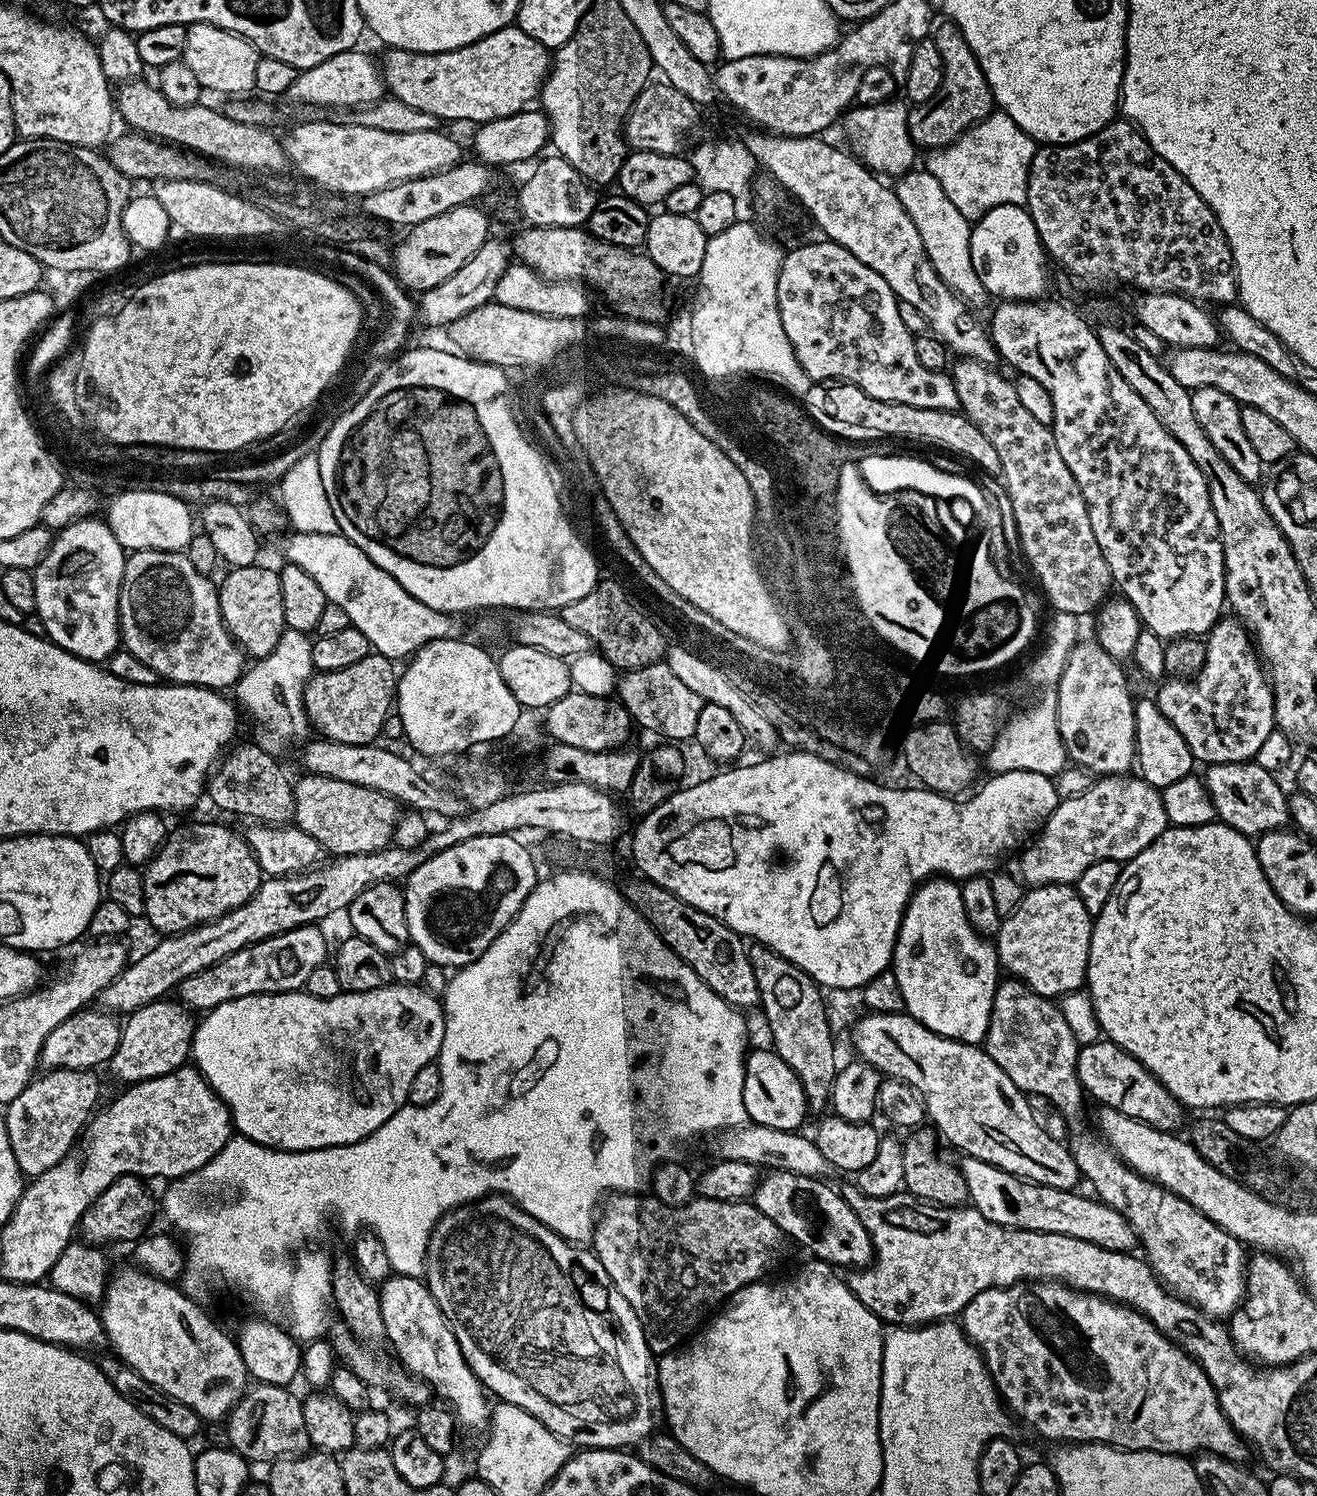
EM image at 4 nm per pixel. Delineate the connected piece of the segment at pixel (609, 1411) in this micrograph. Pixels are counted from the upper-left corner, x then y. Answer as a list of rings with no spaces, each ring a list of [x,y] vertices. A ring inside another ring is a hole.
[[[493,1194],[483,1196],[480,1200],[473,1200],[471,1204],[461,1204],[458,1208],[451,1208],[432,1228],[428,1239],[428,1256],[424,1259],[423,1279],[427,1283],[434,1302],[438,1302],[442,1314],[448,1320],[450,1330],[466,1362],[472,1367],[472,1373],[479,1378],[480,1383],[493,1397],[497,1396],[495,1398],[497,1401],[513,1404],[526,1410],[534,1418],[538,1418],[542,1426],[546,1426],[560,1439],[568,1441],[569,1445],[580,1450],[589,1448],[628,1450],[657,1431],[659,1424],[656,1423],[659,1420],[661,1423],[662,1420],[658,1364],[653,1352],[648,1349],[644,1327],[640,1325],[639,1318],[626,1302],[626,1298],[618,1294],[610,1274],[606,1274],[595,1252],[584,1246],[573,1246],[569,1241],[563,1240],[557,1232],[538,1222],[538,1218],[526,1214],[526,1210],[518,1207],[515,1200]]]

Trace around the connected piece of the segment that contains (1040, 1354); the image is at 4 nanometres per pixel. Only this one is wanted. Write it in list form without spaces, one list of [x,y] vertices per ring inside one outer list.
[[[1030,1280],[1012,1284],[1008,1288],[982,1290],[982,1294],[975,1296],[965,1306],[962,1313],[962,1327],[968,1339],[979,1347],[984,1363],[988,1365],[988,1373],[996,1384],[996,1391],[999,1392],[1000,1399],[1004,1401],[1009,1413],[1017,1421],[1025,1420],[1044,1440],[1060,1440],[1056,1442],[1073,1444],[1110,1444],[1114,1448],[1122,1448],[1129,1452],[1173,1454],[1212,1452],[1215,1456],[1224,1456],[1228,1460],[1237,1462],[1247,1461],[1248,1452],[1250,1456],[1250,1448],[1245,1437],[1241,1436],[1226,1418],[1220,1400],[1216,1397],[1216,1387],[1210,1382],[1210,1378],[1206,1378],[1200,1363],[1189,1356],[1179,1344],[1162,1335],[1148,1317],[1134,1308],[1129,1308],[1127,1304],[1121,1304],[1099,1294],[1078,1294],[1075,1288],[1069,1288],[1064,1282]]]

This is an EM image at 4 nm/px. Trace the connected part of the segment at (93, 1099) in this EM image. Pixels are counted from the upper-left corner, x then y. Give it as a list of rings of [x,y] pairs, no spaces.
[[[53,1068],[33,1078],[26,1090],[22,1090],[18,1098],[6,1105],[5,1112],[8,1113],[3,1113],[2,1118],[6,1122],[10,1150],[25,1177],[41,1176],[46,1170],[50,1170],[50,1166],[58,1166],[58,1162],[73,1151],[72,1143],[81,1139],[88,1121],[92,1119],[101,1103],[100,1080],[96,1075],[95,1071],[82,1068]]]

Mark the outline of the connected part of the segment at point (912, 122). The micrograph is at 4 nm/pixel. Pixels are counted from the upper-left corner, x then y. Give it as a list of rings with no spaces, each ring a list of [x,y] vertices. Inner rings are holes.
[[[944,22],[937,27],[934,39],[938,46],[938,54],[942,54],[942,86],[934,98],[915,105],[908,114],[908,132],[913,144],[924,150],[944,148],[953,144],[967,128],[973,128],[980,120],[985,120],[994,111],[992,91],[988,85],[982,66],[978,66],[976,53],[970,50],[968,36],[961,25]]]

